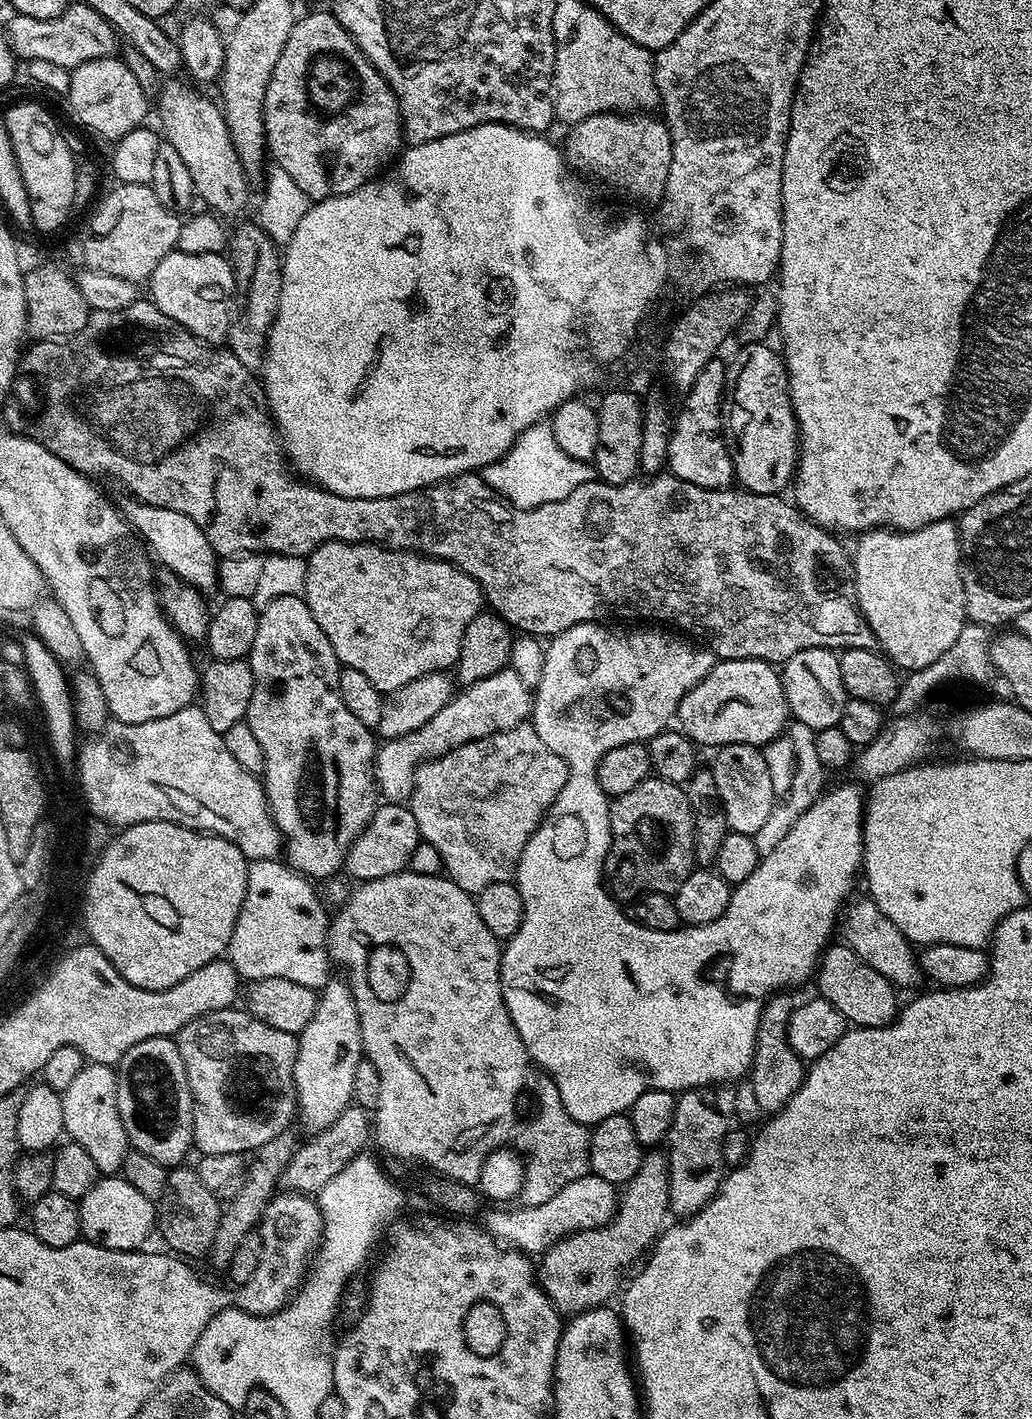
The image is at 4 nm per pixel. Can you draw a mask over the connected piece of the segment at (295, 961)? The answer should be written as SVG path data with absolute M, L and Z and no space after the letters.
M279 859L251 861L248 865L246 898L242 902L242 910L228 943L227 959L245 981L286 978L290 982L298 982L298 986L310 986L319 990L330 979L330 961L326 947L330 920L327 915L324 917L324 911L325 905L309 877L301 876Z

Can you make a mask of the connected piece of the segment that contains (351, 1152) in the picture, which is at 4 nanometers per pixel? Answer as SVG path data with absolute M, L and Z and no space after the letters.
M354 1104L349 1105L349 1108L343 1111L330 1126L315 1133L309 1139L310 1142L297 1147L297 1152L292 1156L292 1161L287 1164L286 1170L283 1171L281 1187L291 1193L317 1193L326 1182L330 1182L335 1174L340 1173L349 1161L365 1149L363 1147L367 1140L370 1140L371 1134L370 1118L365 1109L358 1108Z

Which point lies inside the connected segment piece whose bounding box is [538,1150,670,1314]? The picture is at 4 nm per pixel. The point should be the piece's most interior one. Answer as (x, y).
(583, 1270)

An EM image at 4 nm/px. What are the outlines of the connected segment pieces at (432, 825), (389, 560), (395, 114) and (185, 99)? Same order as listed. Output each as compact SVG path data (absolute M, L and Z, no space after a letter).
M525 722L505 732L495 732L481 740L471 740L452 748L444 756L428 760L416 772L410 807L418 822L421 841L438 850L443 871L462 890L473 894L494 882L509 882L515 877L516 863L529 836L549 815L556 795L566 786L569 761L554 754L538 738L536 729Z
M328 540L307 557L304 600L330 638L334 654L345 668L361 672L382 694L387 694L431 672L448 670L457 663L463 634L486 601L480 584L446 560L416 550L397 550L371 542Z
M331 11L312 12L309 16L301 15L296 25L290 30L290 38L286 38L286 46L282 50L282 58L278 58L278 66L274 66L274 74L270 74L270 82L266 86L264 99L264 135L268 137L268 152L277 160L278 168L286 170L294 182L298 182L298 190L302 190L313 201L328 200L332 196L344 196L348 192L355 192L363 188L373 179L372 176L392 155L397 155L396 147L402 144L402 121L400 119L400 105L396 102L396 95L388 87L384 77L364 56L364 52L357 46L352 35L348 33Z
M180 78L165 79L168 81L165 84L163 81L158 92L159 127L162 129L163 139L174 146L182 162L186 162L190 178L194 178L196 194L207 199L213 213L227 218L226 216L232 216L247 206L249 178L244 173L242 162L238 162L238 154L228 133L221 105L216 102L211 104L202 93L187 88L182 81L176 79Z

